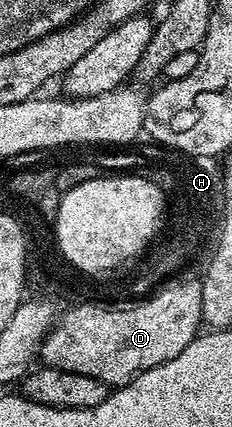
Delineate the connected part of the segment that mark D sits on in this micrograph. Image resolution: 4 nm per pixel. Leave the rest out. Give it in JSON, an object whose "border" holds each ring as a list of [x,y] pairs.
{"border":[[[181,275],[169,279],[170,286],[161,292],[155,302],[142,308],[129,309],[128,312],[108,312],[101,308],[80,308],[50,334],[47,347],[38,354],[39,359],[47,367],[57,368],[63,372],[86,374],[90,378],[98,378],[109,386],[123,386],[135,380],[140,372],[150,370],[154,366],[162,366],[162,362],[170,362],[170,358],[178,358],[186,346],[198,335],[202,328],[202,286],[197,277]]]}

